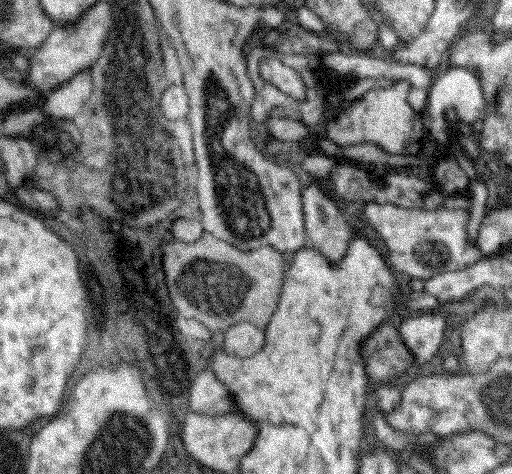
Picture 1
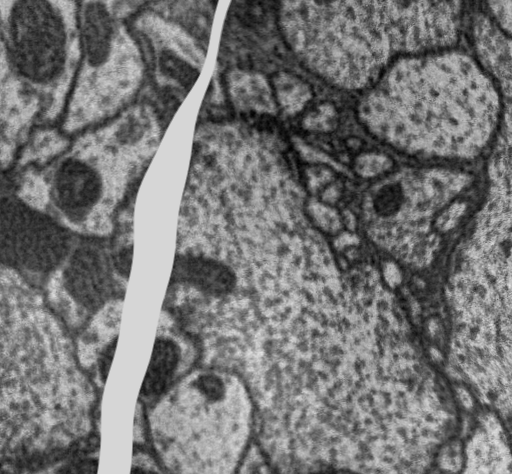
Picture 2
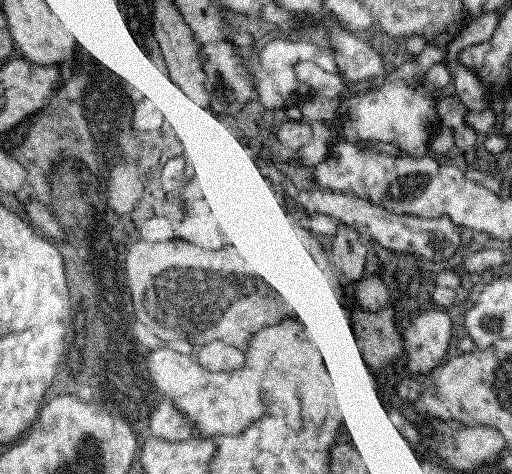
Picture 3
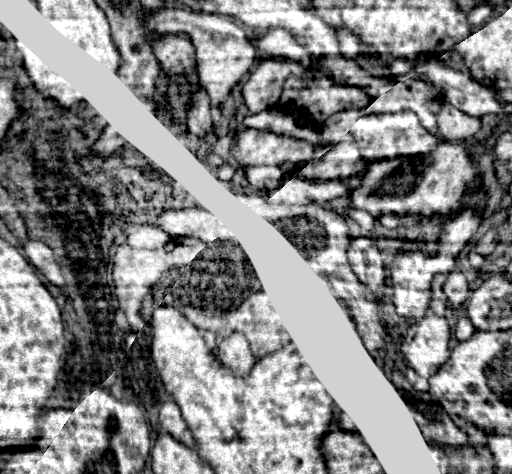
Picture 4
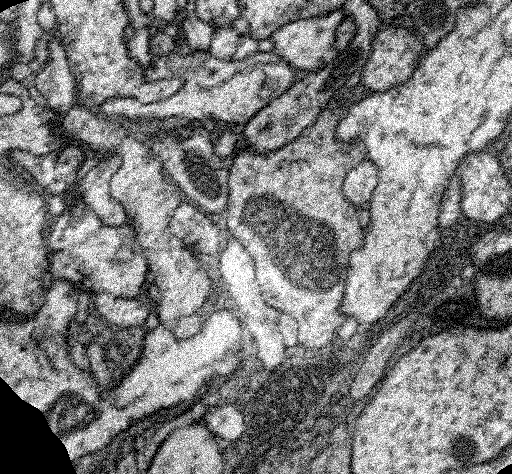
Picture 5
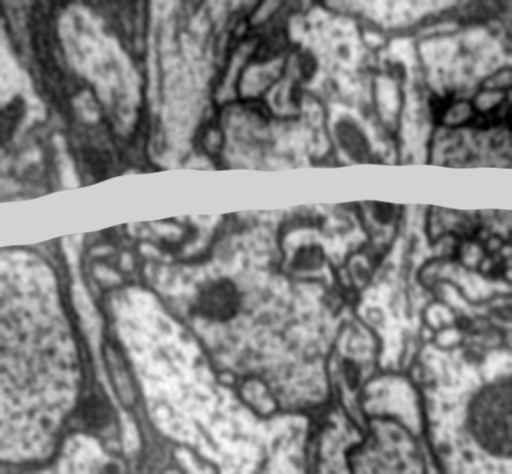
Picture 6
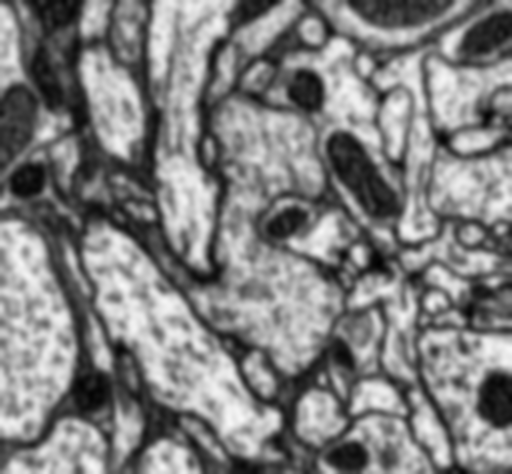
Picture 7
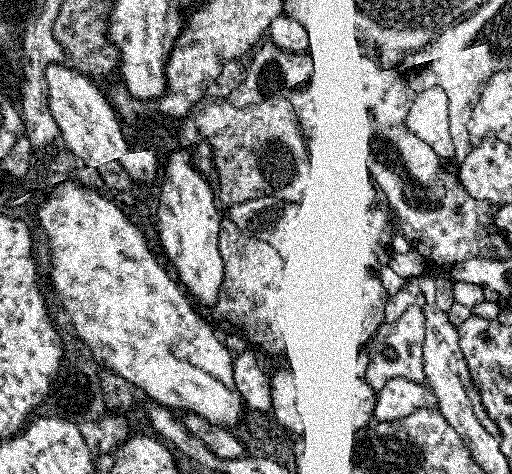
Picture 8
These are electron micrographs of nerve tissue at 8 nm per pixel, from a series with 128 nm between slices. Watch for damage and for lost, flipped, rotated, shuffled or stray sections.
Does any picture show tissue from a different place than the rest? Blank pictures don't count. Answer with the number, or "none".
2

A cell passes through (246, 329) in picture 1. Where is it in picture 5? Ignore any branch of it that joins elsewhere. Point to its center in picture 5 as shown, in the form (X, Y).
(359, 182)

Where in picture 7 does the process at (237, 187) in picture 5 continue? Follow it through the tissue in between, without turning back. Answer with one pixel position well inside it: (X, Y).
(267, 298)

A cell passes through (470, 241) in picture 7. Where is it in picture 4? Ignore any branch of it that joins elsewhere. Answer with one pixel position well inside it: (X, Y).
(487, 243)

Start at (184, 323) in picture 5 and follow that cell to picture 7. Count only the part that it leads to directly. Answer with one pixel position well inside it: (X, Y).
(208, 147)

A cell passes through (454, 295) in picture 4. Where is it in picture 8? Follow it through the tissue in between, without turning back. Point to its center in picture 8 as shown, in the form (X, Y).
(468, 294)

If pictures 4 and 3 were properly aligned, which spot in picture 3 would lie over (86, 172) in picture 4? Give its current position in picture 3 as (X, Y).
(100, 154)

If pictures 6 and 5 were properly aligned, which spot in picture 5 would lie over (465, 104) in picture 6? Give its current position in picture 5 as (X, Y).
(60, 105)

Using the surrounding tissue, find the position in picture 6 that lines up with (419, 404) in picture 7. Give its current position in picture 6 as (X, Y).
(420, 417)

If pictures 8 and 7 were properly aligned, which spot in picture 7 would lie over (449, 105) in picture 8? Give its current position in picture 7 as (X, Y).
(409, 108)

